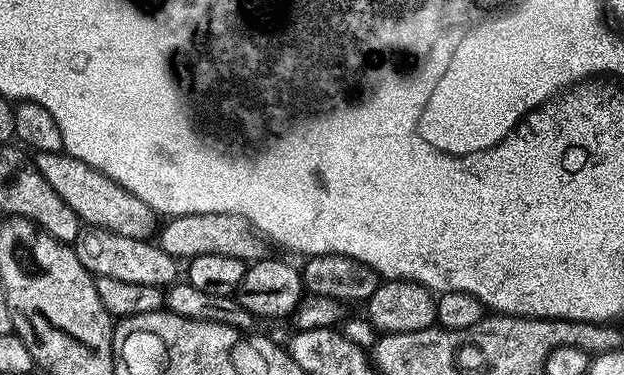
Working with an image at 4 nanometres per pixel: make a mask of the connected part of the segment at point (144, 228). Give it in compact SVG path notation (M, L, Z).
M66 151L35 153L33 160L37 171L41 171L45 183L49 183L49 187L53 187L53 191L57 191L57 195L61 195L61 199L69 203L69 207L73 207L73 211L84 226L104 229L138 241L146 241L152 236L152 209L144 201L137 199L135 192L125 191L125 187L121 187L116 181L109 179L101 171L89 167L86 160L72 157Z

